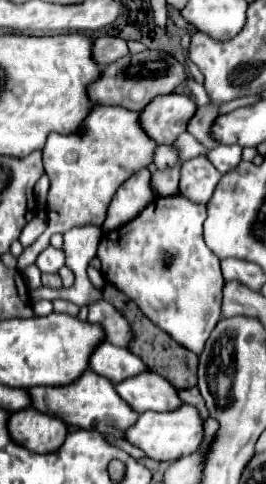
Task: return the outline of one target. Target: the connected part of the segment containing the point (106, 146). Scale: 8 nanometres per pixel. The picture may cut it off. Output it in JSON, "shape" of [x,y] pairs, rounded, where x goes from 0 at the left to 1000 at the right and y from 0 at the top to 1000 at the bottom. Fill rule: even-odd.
{"shape":[[[357,215],[289,277],[192,277],[162,306],[162,343],[192,372],[177,405],[177,475],[64,533],[71,558],[132,541],[147,521],[184,508],[184,492],[207,479],[244,483],[282,467],[387,467],[440,388],[477,376],[492,360],[575,339],[590,302],[598,298],[538,269],[523,231],[425,215]]]}

